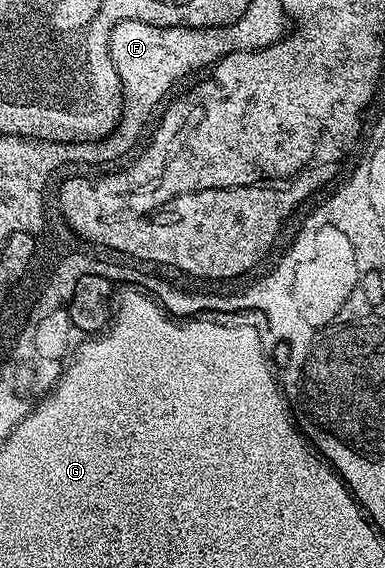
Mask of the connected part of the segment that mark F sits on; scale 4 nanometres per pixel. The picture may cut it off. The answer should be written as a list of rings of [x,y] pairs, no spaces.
[[[139,23],[114,26],[114,37],[110,40],[110,52],[113,55],[118,81],[123,92],[125,109],[122,118],[115,126],[120,132],[122,126],[138,122],[154,102],[158,94],[170,86],[170,82],[206,82],[206,57],[200,56],[200,46],[186,46],[186,42],[200,42],[194,35],[194,28],[164,27],[151,28]]]

